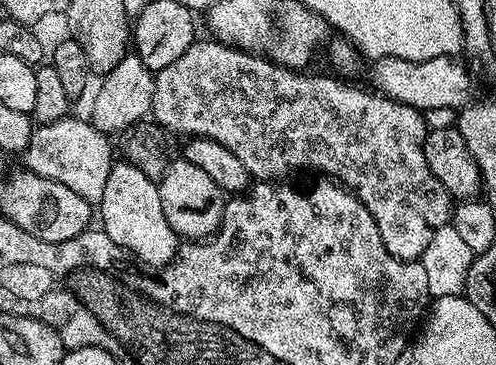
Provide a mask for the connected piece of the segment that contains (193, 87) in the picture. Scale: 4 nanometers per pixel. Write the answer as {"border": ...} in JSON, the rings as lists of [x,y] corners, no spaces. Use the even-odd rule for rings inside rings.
{"border":[[[196,39],[179,59],[173,59],[173,63],[169,63],[163,69],[155,73],[155,86],[153,87],[153,97],[151,99],[150,116],[156,125],[168,134],[184,133],[184,138],[208,137],[217,143],[221,143],[221,147],[229,147],[229,151],[233,151],[233,155],[237,155],[237,159],[241,159],[241,163],[245,163],[245,167],[251,172],[252,178],[259,181],[273,181],[276,179],[287,179],[290,173],[303,173],[308,169],[309,172],[315,173],[311,175],[322,175],[327,179],[334,179],[340,185],[351,190],[355,197],[369,211],[369,215],[373,215],[373,219],[377,223],[377,231],[381,233],[381,243],[385,243],[385,247],[389,251],[389,255],[393,255],[402,261],[418,261],[426,251],[426,247],[432,242],[434,236],[442,225],[448,224],[453,217],[453,198],[449,190],[441,183],[441,179],[437,179],[437,175],[433,173],[429,167],[429,163],[425,159],[425,151],[423,144],[429,132],[429,125],[423,122],[424,114],[420,110],[413,108],[412,105],[406,105],[401,101],[395,100],[394,97],[388,97],[378,91],[366,93],[363,89],[358,89],[355,85],[346,85],[343,81],[338,81],[335,77],[306,77],[306,72],[288,69],[274,60],[259,57],[258,52],[248,51],[246,49],[236,49],[233,45],[224,45],[218,39],[210,39],[211,41],[202,41]]]}

